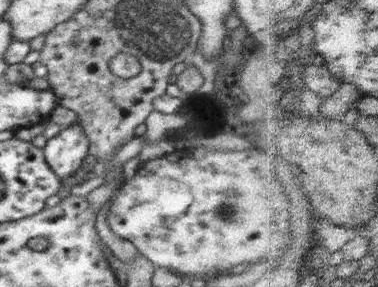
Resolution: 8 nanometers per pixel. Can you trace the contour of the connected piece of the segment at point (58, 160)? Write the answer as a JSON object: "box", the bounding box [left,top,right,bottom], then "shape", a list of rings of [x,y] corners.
{"box":[43,122,89,181],"shape":[[[78,122],[62,127],[43,147],[48,165],[63,181],[71,181],[74,172],[89,154],[89,141]]]}

